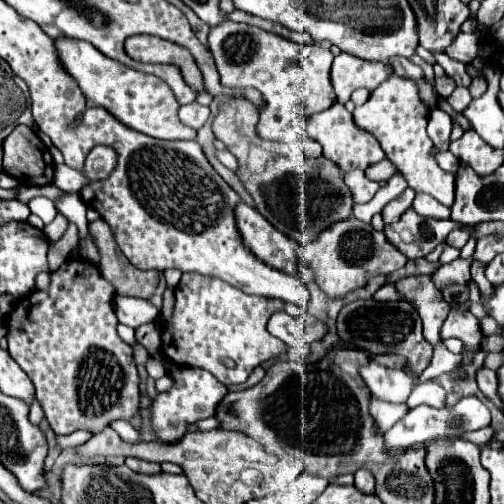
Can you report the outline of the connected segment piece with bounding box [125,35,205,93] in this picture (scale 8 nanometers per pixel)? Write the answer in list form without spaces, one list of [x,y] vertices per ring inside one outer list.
[[[137,35],[125,41],[125,51],[129,57],[143,63],[173,63],[183,71],[185,81],[199,93],[203,93],[201,73],[191,57],[191,53],[171,41],[163,41],[151,35]]]

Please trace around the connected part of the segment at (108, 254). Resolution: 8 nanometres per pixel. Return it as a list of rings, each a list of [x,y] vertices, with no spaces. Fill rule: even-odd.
[[[103,219],[88,223],[88,231],[101,253],[99,269],[101,275],[115,287],[121,295],[133,295],[141,299],[151,299],[157,289],[159,273],[157,271],[141,271],[129,263],[129,259],[117,247],[109,225]]]

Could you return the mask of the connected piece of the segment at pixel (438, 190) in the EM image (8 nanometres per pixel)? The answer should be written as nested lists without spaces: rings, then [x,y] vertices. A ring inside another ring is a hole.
[[[391,73],[387,81],[383,81],[377,89],[371,91],[365,105],[355,107],[353,111],[355,125],[375,135],[375,139],[387,153],[387,159],[393,161],[393,165],[405,177],[413,191],[433,195],[439,203],[451,207],[451,203],[455,201],[455,177],[451,173],[445,173],[435,161],[433,143],[425,131],[427,119],[429,107],[421,101],[417,83],[413,79],[397,77],[395,73]]]

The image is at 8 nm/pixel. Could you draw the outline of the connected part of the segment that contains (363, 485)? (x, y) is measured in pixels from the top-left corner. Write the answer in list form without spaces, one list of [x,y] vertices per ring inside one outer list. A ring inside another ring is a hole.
[[[359,469],[359,471],[355,473],[355,487],[357,487],[359,491],[371,495],[371,493],[375,491],[375,477],[371,475],[371,471]]]

